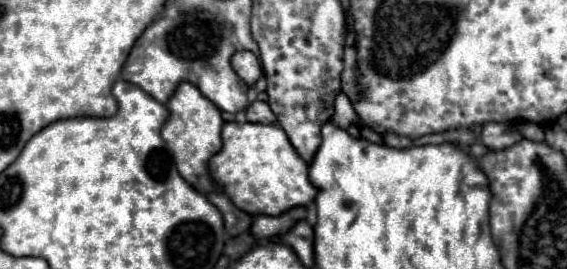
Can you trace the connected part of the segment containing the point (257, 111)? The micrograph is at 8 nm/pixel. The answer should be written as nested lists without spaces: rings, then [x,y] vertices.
[[[253,101],[249,105],[249,109],[245,111],[245,117],[251,123],[269,123],[269,125],[277,123],[275,113],[269,109],[269,105],[265,101]]]

